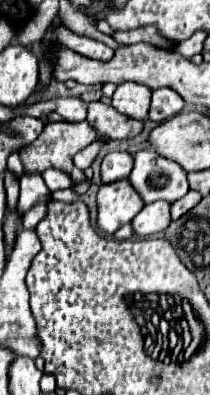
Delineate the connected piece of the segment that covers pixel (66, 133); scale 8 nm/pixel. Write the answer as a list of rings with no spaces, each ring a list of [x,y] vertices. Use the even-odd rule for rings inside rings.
[[[86,120],[84,122],[78,122],[78,124],[70,124],[70,122],[50,122],[44,126],[42,134],[26,148],[20,150],[20,156],[22,156],[22,164],[24,164],[24,170],[28,172],[44,172],[46,168],[60,168],[60,170],[66,170],[76,182],[84,182],[84,174],[82,170],[78,170],[76,166],[72,166],[72,156],[76,152],[80,152],[82,148],[86,148],[88,144],[92,142],[110,142],[110,138],[106,138],[104,134],[100,134],[94,126],[90,126]]]

